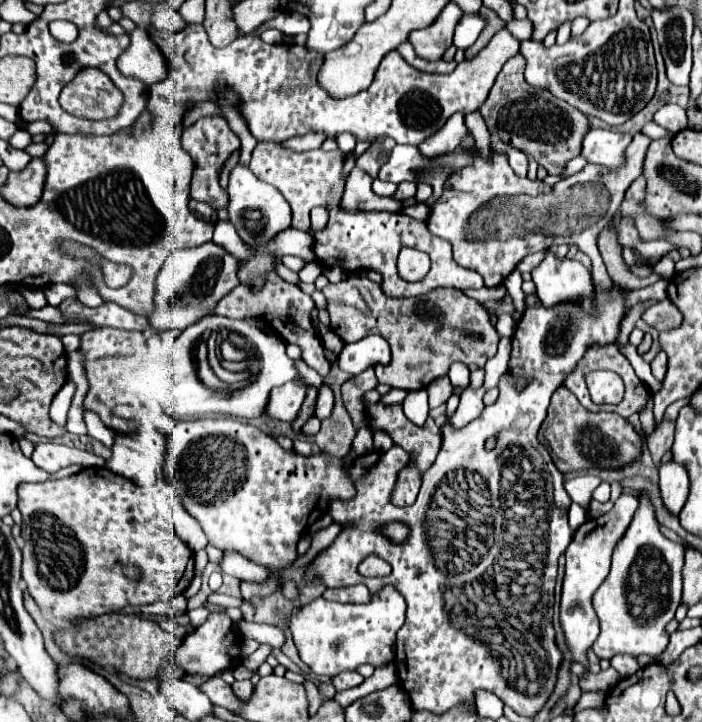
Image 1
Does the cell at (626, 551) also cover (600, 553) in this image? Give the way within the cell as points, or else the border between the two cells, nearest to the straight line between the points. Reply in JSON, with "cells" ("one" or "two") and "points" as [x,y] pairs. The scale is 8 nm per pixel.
{"cells":"two","points":[[593,607],[593,596],[609,575],[612,553],[625,535],[625,532],[629,529],[633,516],[637,508],[639,508],[640,502],[638,498]]}

